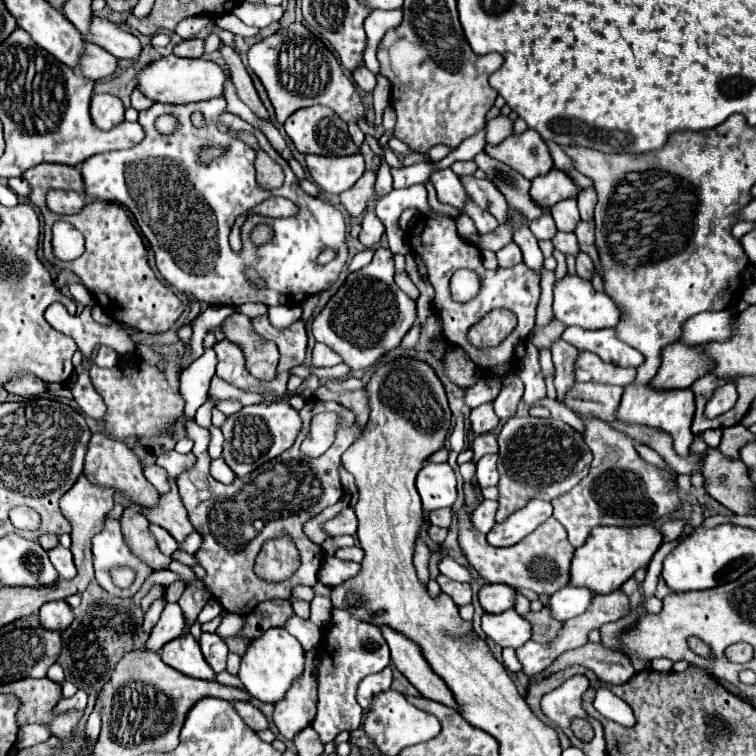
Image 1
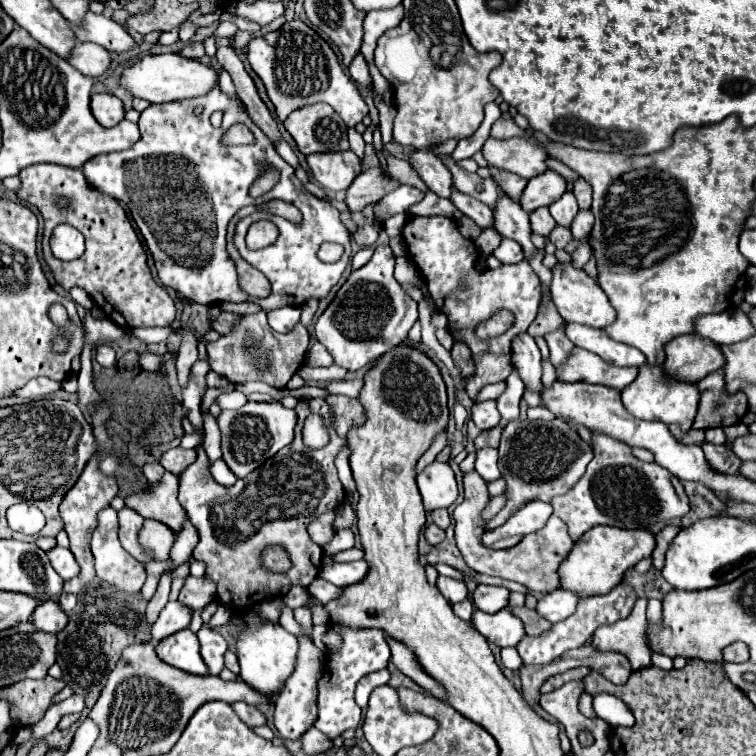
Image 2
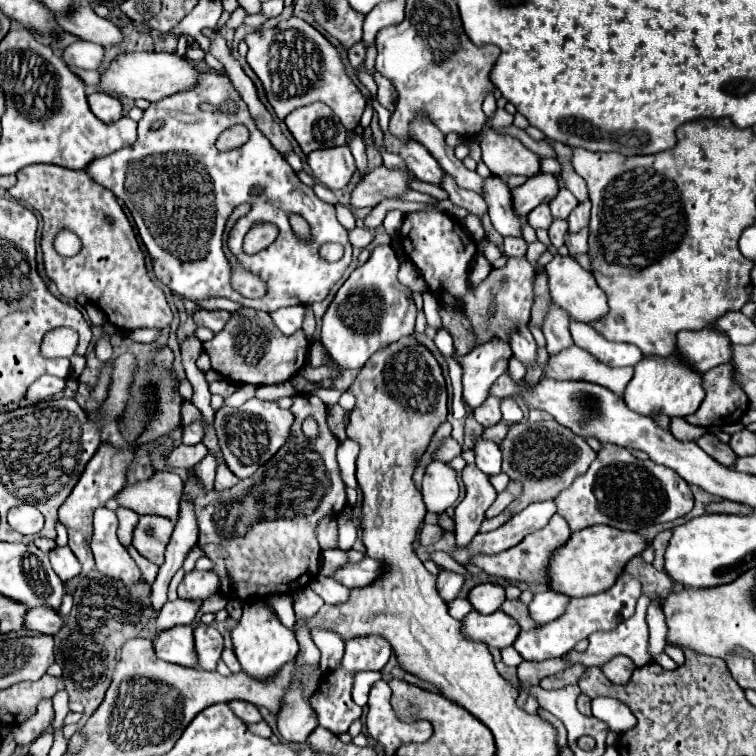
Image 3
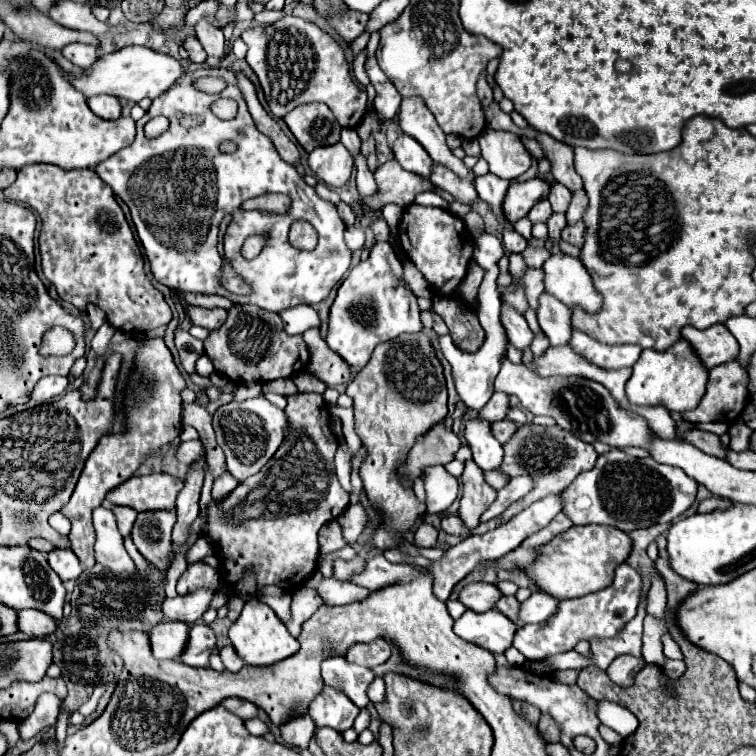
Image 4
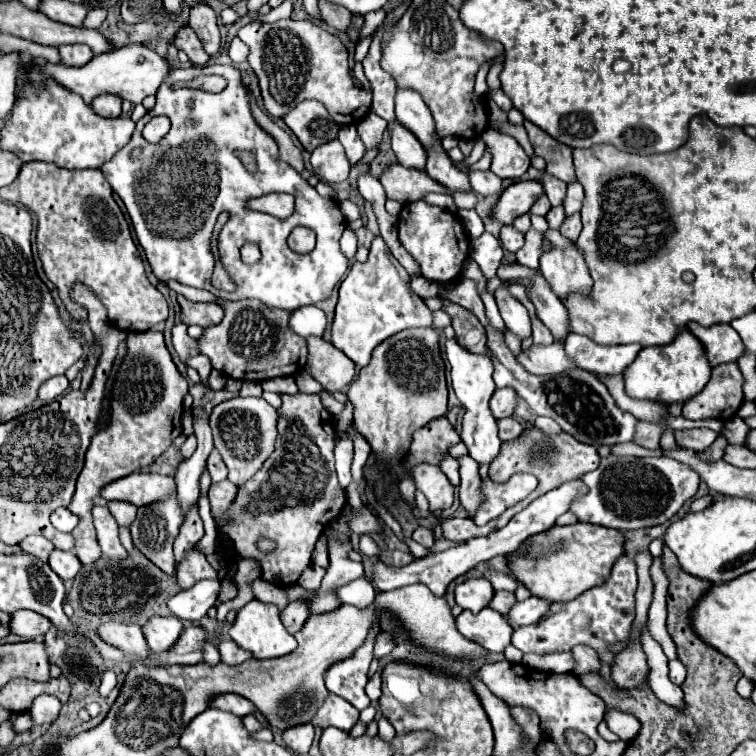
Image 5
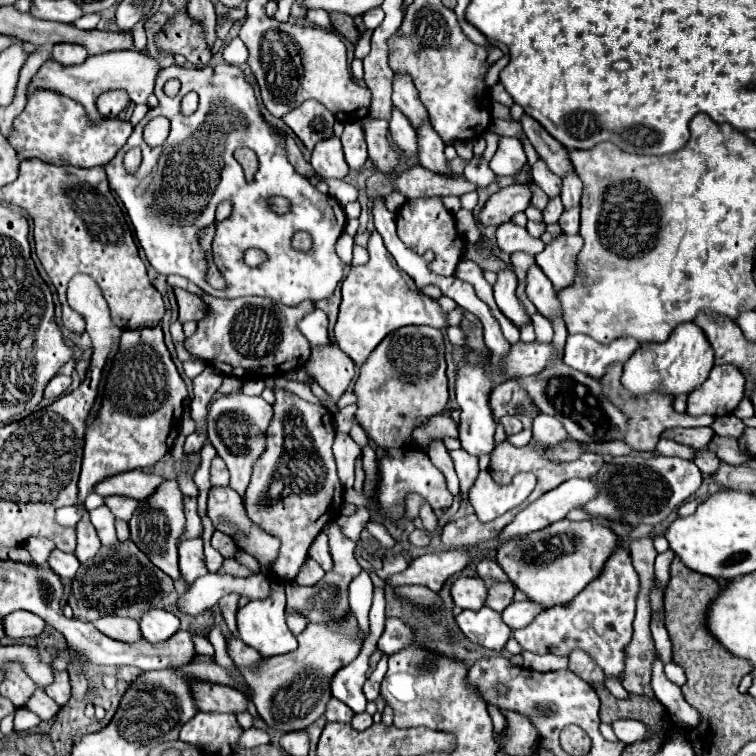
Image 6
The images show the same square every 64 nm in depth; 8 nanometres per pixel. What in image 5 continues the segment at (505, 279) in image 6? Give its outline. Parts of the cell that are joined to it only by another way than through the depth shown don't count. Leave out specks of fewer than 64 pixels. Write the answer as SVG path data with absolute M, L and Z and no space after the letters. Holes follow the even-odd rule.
M496 290L494 292L498 308L500 308L500 316L506 324L506 328L516 334L520 340L532 336L532 328L530 328L530 318L526 308L514 298L510 296L506 290Z

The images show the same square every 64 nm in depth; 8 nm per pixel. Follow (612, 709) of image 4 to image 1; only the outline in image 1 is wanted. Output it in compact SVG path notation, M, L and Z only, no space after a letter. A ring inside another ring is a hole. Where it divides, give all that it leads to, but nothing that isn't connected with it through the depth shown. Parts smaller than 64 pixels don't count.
M602 686L598 688L596 692L596 700L594 700L594 708L608 720L614 720L616 724L620 726L634 726L636 724L636 718L634 718L634 712L632 708L622 700L618 698L610 688Z

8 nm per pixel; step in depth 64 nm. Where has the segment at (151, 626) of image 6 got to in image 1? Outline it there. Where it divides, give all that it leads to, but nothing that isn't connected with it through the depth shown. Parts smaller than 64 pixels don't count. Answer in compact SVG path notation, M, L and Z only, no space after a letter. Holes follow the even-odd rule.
M192 636L176 638L170 644L166 644L160 652L160 658L172 666L174 670L190 676L190 678L200 678L200 680L214 680L214 672L204 660L200 652L200 644Z

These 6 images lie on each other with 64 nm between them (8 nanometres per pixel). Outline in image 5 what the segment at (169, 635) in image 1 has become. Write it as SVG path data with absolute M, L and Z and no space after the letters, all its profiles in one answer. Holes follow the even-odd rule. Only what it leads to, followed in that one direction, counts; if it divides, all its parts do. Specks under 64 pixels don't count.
M200 580L192 588L178 592L168 600L168 610L180 620L200 620L214 606L220 592L220 580Z

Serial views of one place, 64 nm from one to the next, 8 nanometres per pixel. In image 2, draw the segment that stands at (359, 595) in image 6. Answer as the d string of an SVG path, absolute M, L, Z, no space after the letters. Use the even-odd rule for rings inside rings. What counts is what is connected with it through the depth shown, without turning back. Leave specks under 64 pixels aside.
M316 578L310 586L308 586L308 592L316 598L316 600L322 600L324 604L330 602L332 598L336 598L340 594L340 588L336 588L334 584L328 584L326 580L320 580Z

